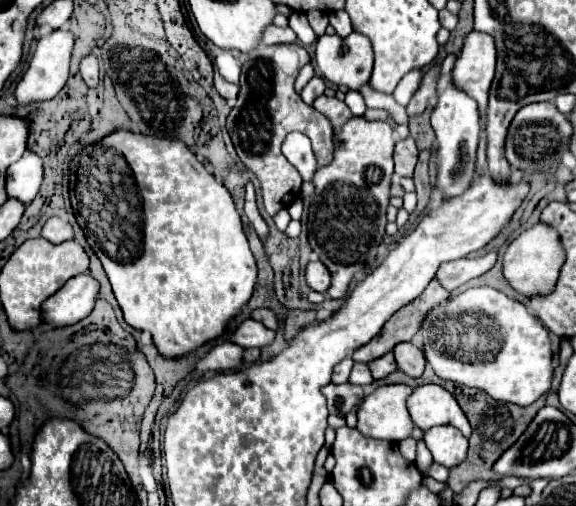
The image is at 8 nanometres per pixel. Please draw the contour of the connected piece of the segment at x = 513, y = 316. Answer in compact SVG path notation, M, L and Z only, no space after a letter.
M470 288L442 302L428 312L420 336L424 356L444 380L484 390L496 400L518 406L528 406L550 390L554 368L548 330L528 314L524 304L494 288Z

